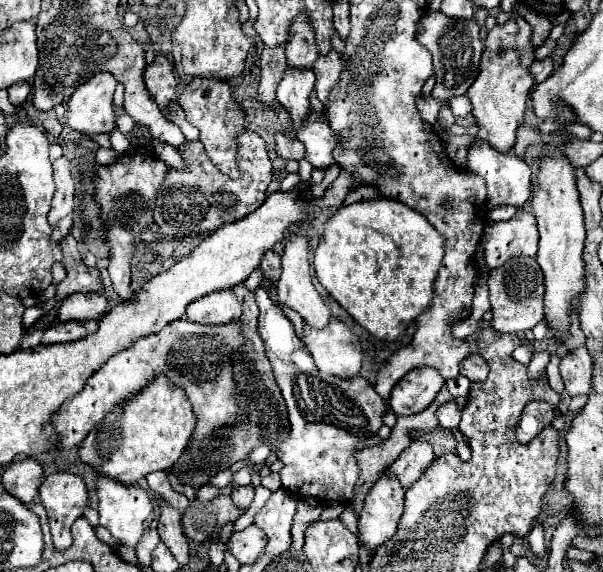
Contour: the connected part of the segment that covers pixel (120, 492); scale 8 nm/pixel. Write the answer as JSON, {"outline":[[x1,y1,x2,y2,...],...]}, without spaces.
{"outline":[[99,474,97,480,97,496,99,496,99,516,101,516,101,524,117,538,123,542,123,546,135,548,137,542,141,540,145,528,143,522,147,520,147,516,153,510,153,500,147,488,139,486,139,484,121,484,117,480,111,480,109,476]]}

